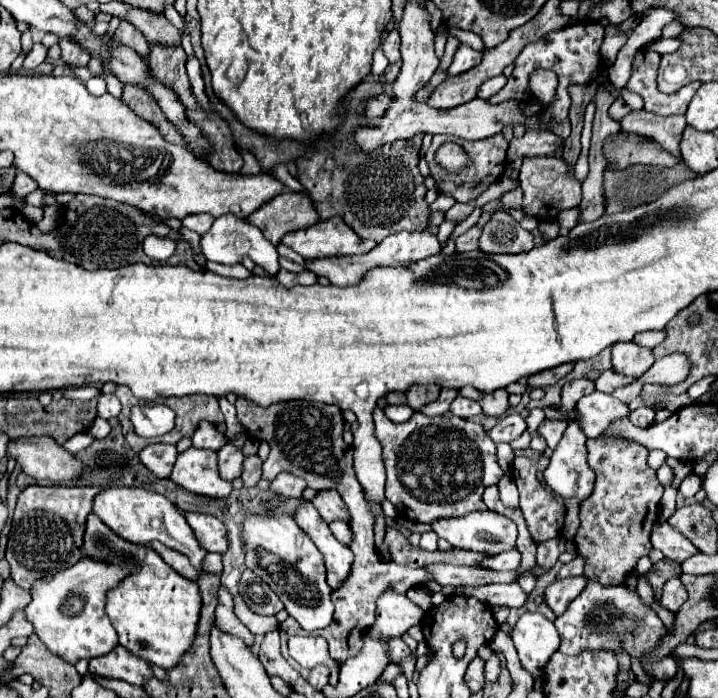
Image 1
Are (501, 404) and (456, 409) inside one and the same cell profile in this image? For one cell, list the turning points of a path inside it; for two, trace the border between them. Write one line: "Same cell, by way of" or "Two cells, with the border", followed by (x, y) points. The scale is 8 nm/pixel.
Two cells, with the border (460, 394), (463, 397), (471, 398), (473, 399), (473, 401), (477, 401), (477, 403), (479, 403), (479, 405), (481, 405), (482, 407), (483, 414)

